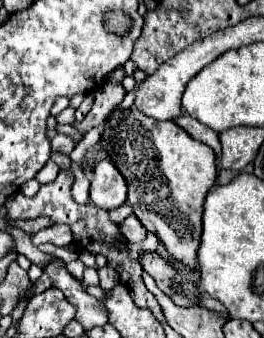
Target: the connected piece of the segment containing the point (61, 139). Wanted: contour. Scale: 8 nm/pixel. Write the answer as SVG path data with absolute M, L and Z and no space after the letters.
M56 135L56 137L52 139L52 151L62 153L62 155L70 155L72 149L74 149L74 141L72 141L72 137Z

